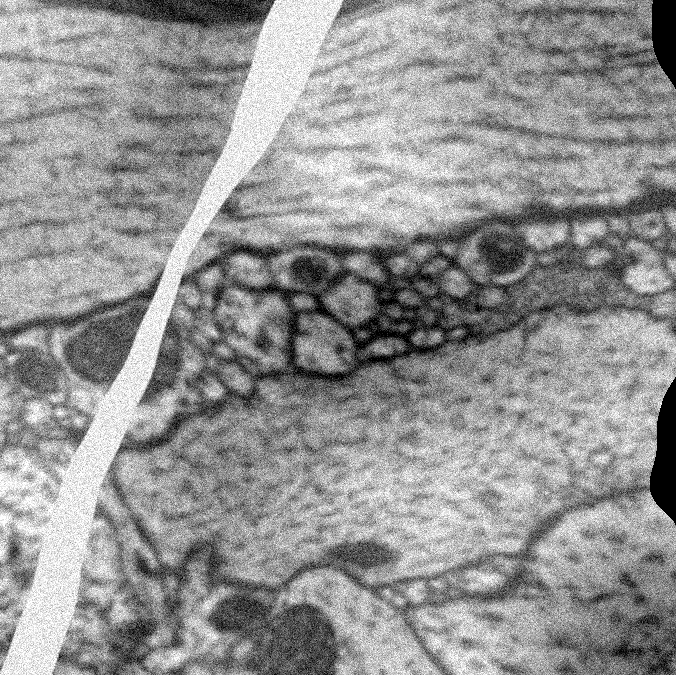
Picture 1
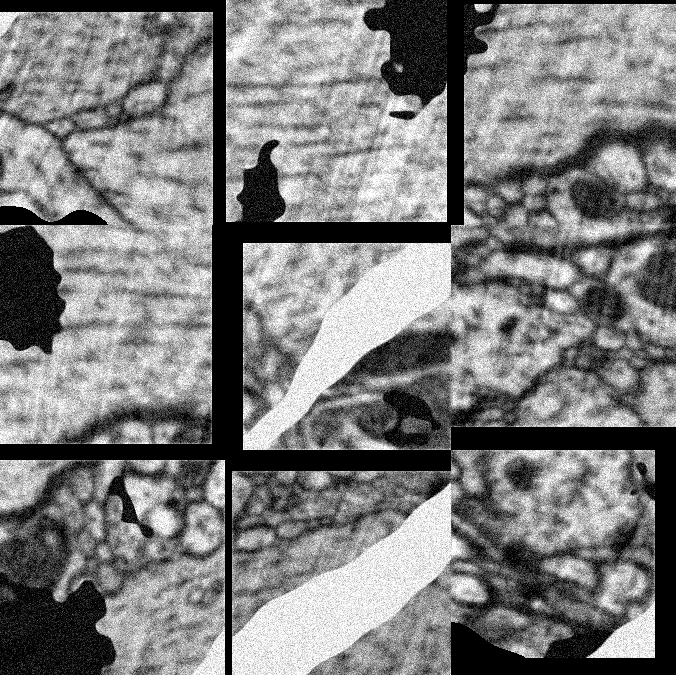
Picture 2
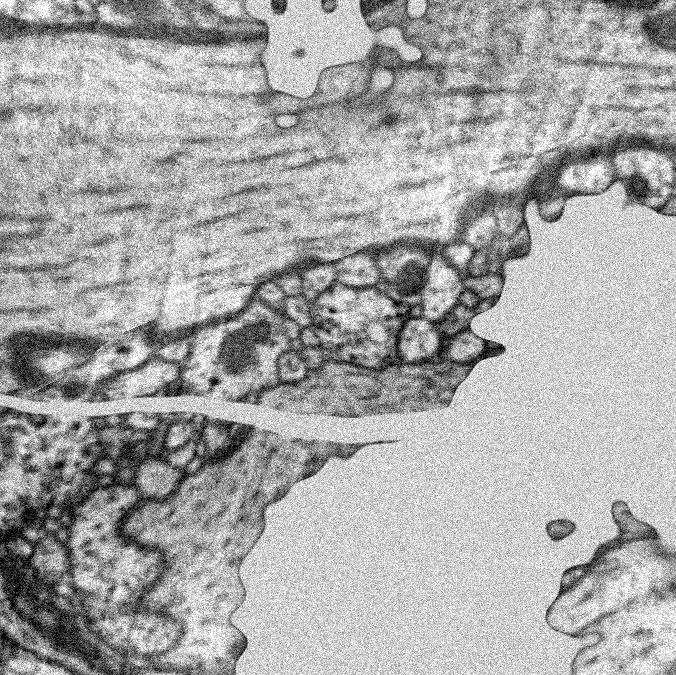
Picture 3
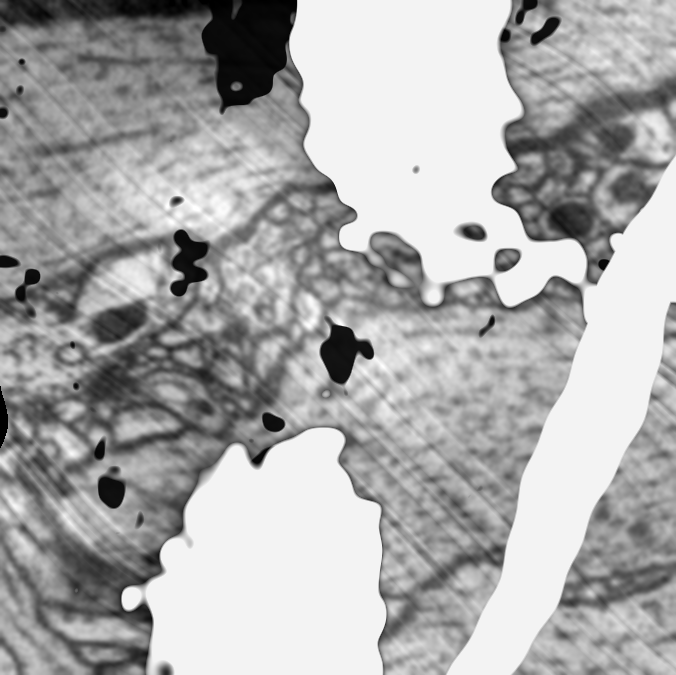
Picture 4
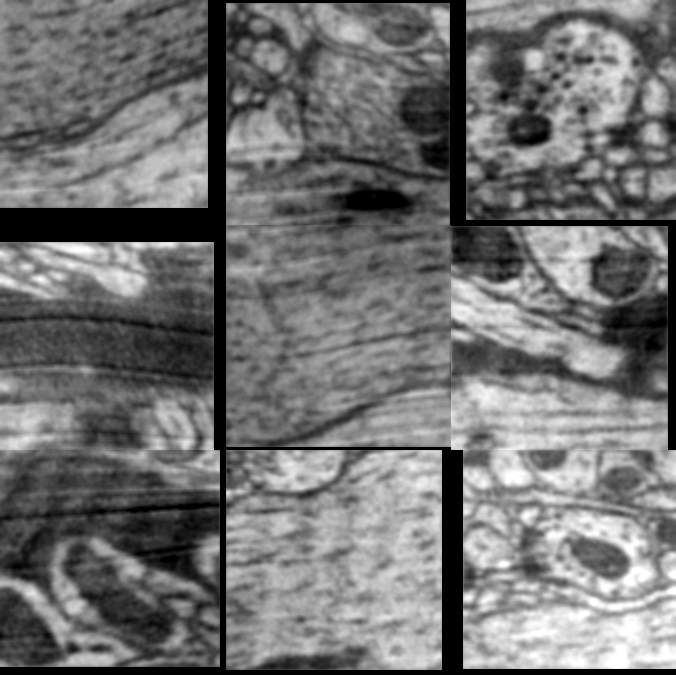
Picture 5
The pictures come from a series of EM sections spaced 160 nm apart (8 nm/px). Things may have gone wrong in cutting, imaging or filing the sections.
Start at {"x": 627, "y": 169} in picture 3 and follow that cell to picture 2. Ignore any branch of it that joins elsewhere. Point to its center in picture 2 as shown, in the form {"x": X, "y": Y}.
{"x": 669, "y": 169}

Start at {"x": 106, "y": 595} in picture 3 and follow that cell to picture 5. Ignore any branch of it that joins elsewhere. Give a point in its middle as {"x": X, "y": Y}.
{"x": 288, "y": 467}

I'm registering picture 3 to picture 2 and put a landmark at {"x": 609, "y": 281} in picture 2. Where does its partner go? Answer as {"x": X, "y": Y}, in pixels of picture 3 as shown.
{"x": 175, "y": 376}

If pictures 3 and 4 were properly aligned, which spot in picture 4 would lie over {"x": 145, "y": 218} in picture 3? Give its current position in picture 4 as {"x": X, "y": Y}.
{"x": 232, "y": 123}

